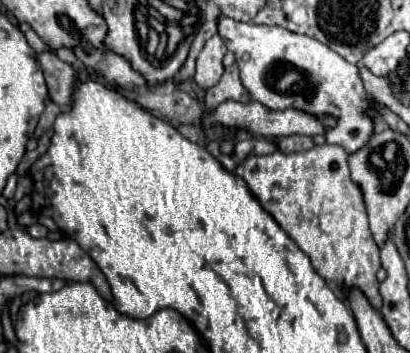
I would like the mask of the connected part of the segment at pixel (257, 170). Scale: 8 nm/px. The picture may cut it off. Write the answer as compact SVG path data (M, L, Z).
M329 144L295 154L277 150L265 158L247 156L235 168L235 174L247 182L261 206L311 258L315 272L327 284L335 284L337 290L357 288L367 296L373 308L381 310L379 282L375 278L381 268L379 246L369 230L363 192L349 176L347 158L349 154L341 146Z

